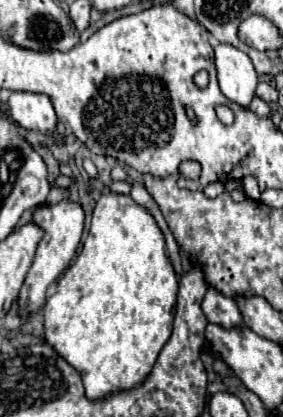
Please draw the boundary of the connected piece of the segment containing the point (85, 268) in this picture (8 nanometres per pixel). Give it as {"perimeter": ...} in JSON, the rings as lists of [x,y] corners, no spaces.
{"perimeter":[[[102,195],[96,203],[92,227],[80,255],[58,279],[56,293],[46,301],[46,341],[80,371],[88,399],[102,399],[106,393],[132,389],[150,373],[160,349],[172,333],[176,293],[178,277],[166,253],[164,233],[156,225],[154,215],[146,207],[138,205],[130,195]]]}

